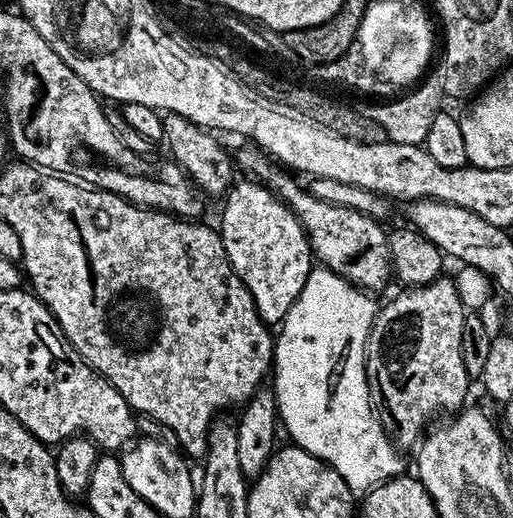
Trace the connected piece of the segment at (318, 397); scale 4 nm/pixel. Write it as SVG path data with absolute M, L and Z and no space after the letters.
M314 266L303 285L303 293L299 293L295 305L291 305L287 317L279 324L281 335L279 331L275 339L271 368L271 387L277 397L279 419L284 430L285 427L289 430L293 438L290 440L336 469L354 493L369 491L406 470L402 452L390 436L389 439L385 436L380 421L373 416L373 403L369 400L371 379L365 369L365 344L369 342L369 330L379 310L373 299L372 294L354 287L328 267Z

